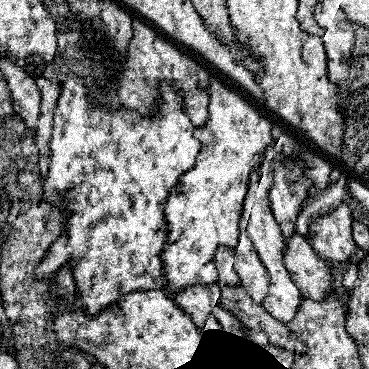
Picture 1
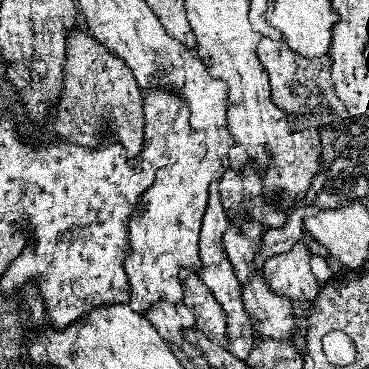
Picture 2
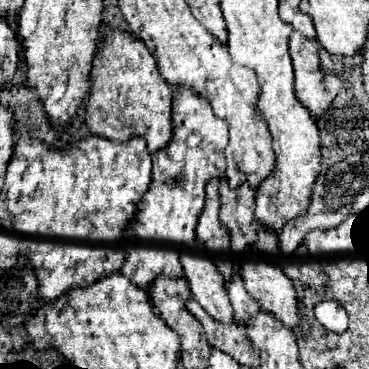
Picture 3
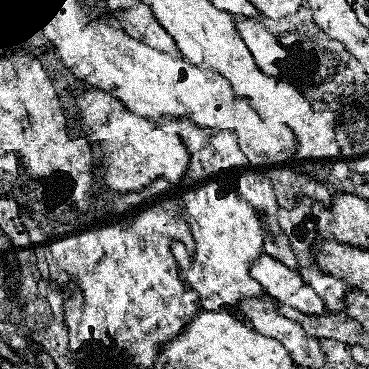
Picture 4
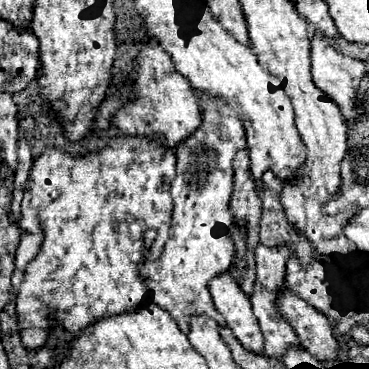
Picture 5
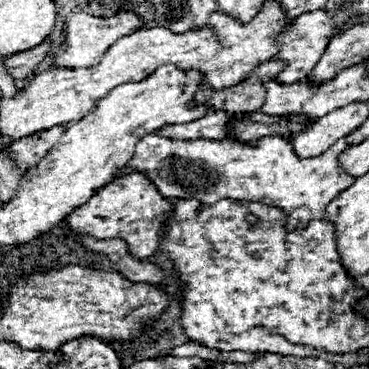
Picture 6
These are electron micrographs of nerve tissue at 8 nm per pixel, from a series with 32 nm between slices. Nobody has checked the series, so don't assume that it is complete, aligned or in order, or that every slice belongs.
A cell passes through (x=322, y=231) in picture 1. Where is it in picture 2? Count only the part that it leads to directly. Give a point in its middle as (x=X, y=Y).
(x=290, y=274)

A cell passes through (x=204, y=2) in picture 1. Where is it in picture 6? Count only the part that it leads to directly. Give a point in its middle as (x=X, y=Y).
(x=28, y=151)

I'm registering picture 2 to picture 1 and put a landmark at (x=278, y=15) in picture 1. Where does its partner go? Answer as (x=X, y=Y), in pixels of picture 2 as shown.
(x=231, y=14)

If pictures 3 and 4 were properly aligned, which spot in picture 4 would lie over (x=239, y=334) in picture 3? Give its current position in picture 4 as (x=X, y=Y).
(x=335, y=316)

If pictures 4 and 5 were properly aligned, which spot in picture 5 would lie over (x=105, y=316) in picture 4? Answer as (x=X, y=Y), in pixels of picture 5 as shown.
(x=55, y=266)

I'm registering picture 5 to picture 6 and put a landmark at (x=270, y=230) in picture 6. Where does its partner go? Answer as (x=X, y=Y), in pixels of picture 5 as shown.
(x=140, y=251)

